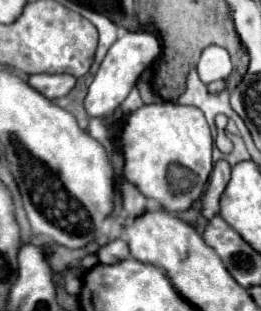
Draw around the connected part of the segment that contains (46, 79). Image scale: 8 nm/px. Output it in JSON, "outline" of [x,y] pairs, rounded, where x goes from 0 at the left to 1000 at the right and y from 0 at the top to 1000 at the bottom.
{"outline":[[[134,238],[134,244],[111,244],[103,264],[119,283],[157,296],[188,322],[257,309],[287,277],[287,251],[264,238]]]}

